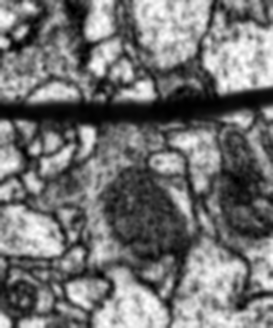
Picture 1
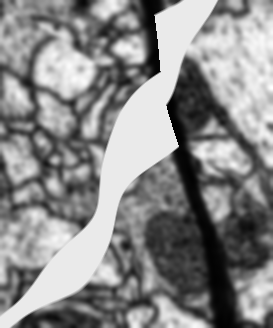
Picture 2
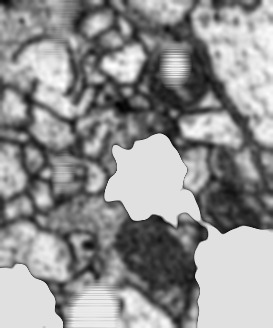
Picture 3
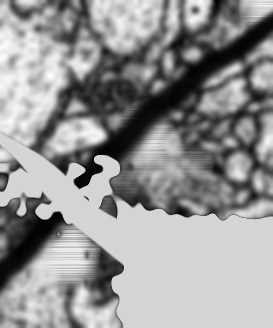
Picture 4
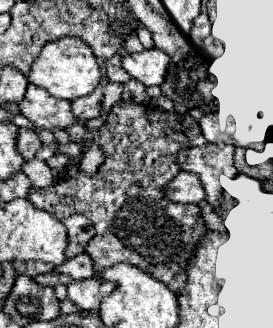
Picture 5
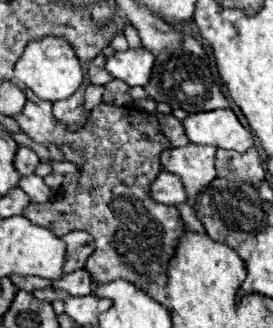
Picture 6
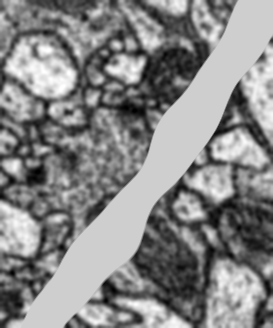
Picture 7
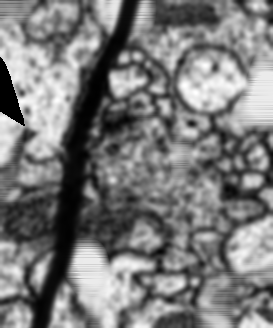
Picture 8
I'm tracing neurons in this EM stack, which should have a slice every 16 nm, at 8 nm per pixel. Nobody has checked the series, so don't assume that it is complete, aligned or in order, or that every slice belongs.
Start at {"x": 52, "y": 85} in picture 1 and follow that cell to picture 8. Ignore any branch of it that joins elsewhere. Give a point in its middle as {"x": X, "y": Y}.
{"x": 210, "y": 77}

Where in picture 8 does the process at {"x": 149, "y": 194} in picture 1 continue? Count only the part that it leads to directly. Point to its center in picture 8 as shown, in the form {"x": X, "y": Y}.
{"x": 163, "y": 190}

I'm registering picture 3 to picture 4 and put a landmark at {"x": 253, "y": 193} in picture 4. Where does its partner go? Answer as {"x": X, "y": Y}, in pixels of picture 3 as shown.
{"x": 30, "y": 215}

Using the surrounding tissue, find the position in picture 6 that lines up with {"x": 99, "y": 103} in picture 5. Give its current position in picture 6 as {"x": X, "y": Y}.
{"x": 78, "y": 106}

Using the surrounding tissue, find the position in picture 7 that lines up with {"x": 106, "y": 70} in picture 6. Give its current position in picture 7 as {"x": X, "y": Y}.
{"x": 103, "y": 71}

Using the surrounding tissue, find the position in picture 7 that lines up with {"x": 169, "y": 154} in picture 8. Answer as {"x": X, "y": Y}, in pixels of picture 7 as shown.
{"x": 93, "y": 142}

